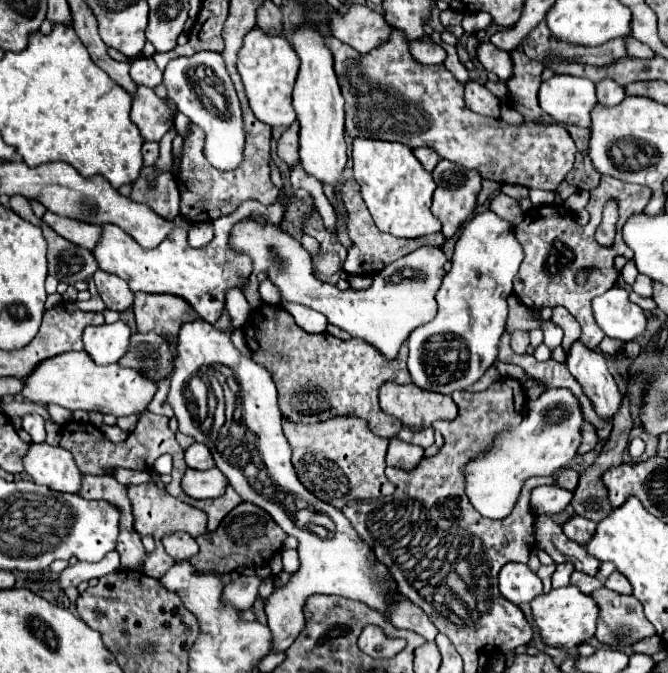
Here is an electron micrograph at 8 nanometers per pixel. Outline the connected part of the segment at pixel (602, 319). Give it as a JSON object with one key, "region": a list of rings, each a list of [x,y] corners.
{"region":[[[614,286],[614,290],[606,290],[606,294],[594,298],[592,310],[598,326],[610,338],[630,342],[646,330],[644,310],[632,304],[628,292],[620,286]]]}

